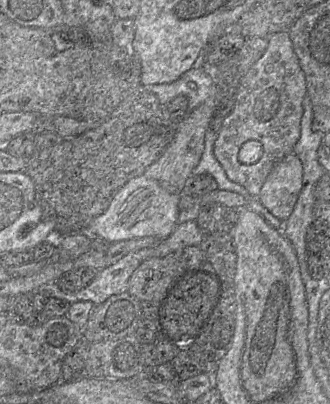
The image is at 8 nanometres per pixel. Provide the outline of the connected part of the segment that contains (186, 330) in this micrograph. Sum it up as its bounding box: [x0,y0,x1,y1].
[158,274,217,340]

